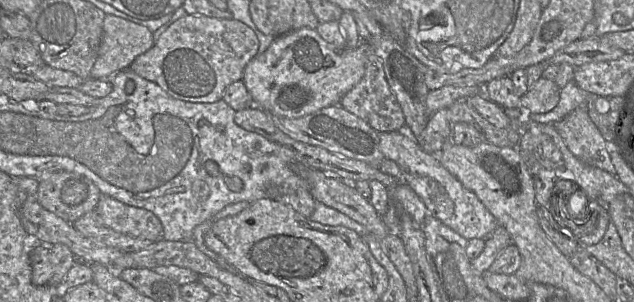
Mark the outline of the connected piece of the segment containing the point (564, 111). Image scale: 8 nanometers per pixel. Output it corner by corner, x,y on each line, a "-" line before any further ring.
572,80
560,89
559,102
553,110
544,114
528,114
530,123
555,124
576,108
584,107
588,94

